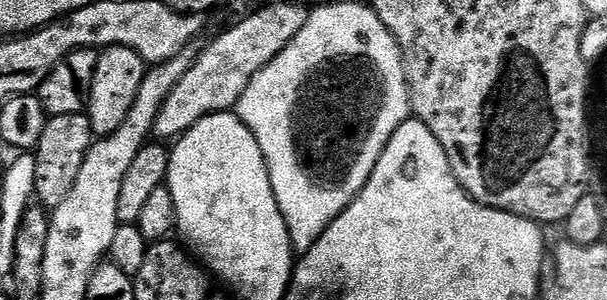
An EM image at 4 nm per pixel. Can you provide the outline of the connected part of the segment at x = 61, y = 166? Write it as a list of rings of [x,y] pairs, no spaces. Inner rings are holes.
[[[85,113],[56,115],[47,120],[44,135],[40,135],[38,148],[32,153],[35,159],[34,197],[43,209],[52,211],[64,201],[72,189],[72,183],[76,183],[80,167],[84,165],[84,155],[95,140],[92,123]]]

